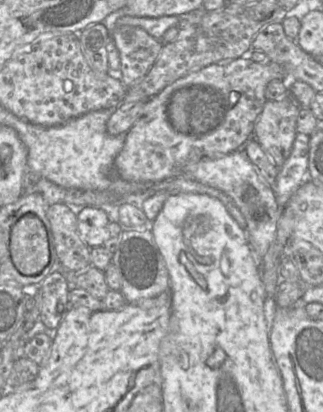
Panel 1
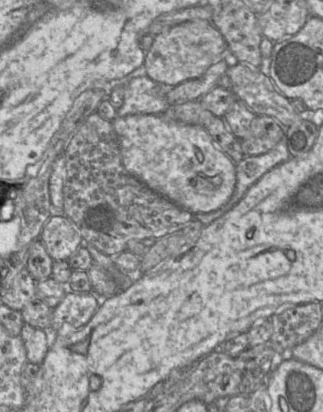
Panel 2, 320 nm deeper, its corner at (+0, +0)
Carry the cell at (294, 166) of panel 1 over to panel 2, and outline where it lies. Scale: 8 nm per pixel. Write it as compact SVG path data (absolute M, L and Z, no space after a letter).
M286 136L270 151L256 156L246 156L236 164L236 185L230 200L217 211L225 207L227 213L265 173L290 158Z

